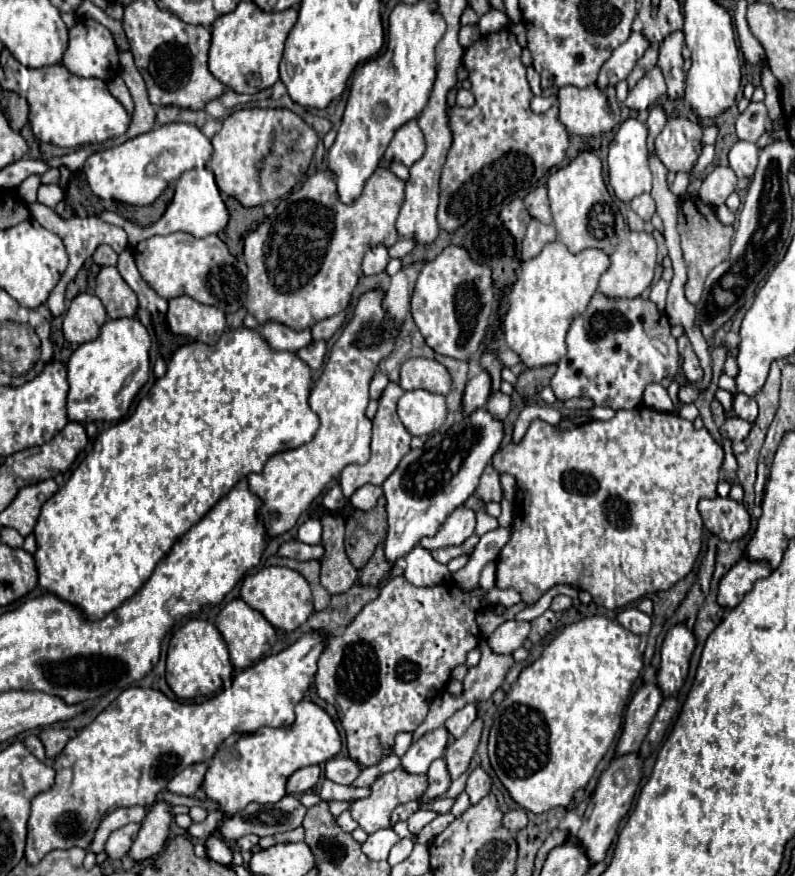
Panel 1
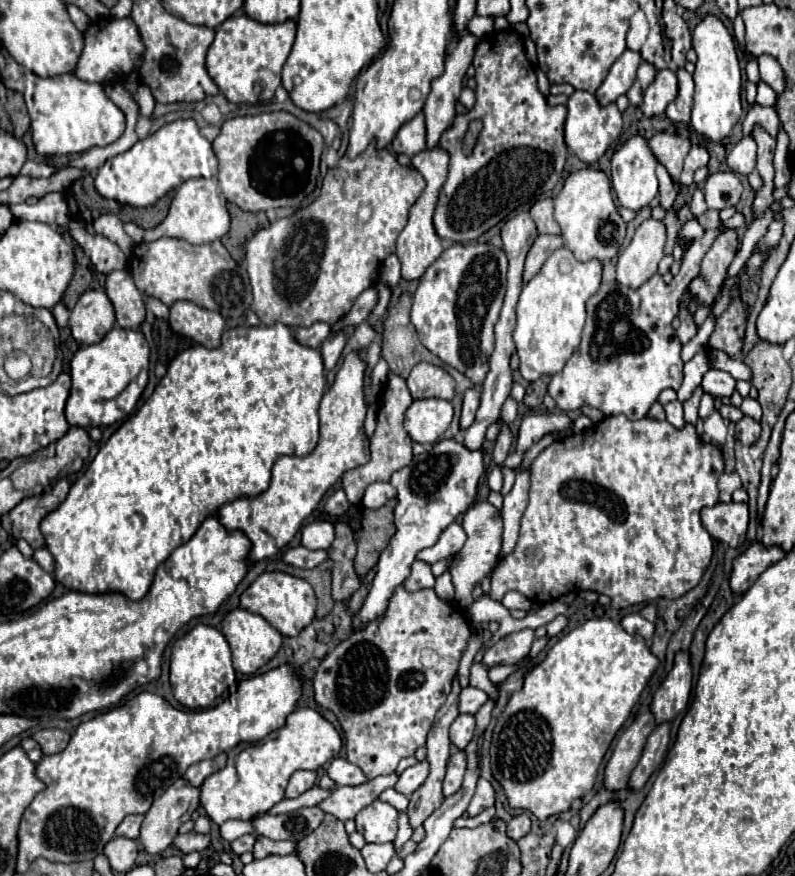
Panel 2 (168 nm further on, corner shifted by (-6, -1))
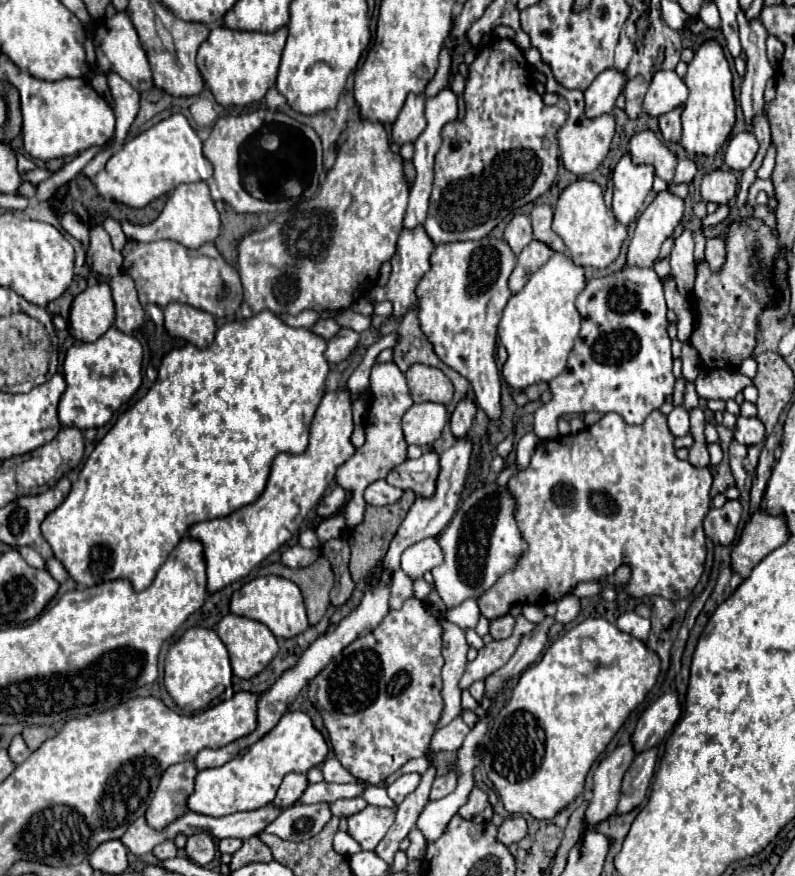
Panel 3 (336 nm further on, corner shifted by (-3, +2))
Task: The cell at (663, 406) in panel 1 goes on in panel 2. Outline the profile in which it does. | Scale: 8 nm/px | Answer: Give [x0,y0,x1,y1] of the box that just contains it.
[663,401,685,429]

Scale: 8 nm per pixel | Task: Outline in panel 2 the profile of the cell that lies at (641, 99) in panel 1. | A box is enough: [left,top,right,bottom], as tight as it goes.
[641,69,677,115]

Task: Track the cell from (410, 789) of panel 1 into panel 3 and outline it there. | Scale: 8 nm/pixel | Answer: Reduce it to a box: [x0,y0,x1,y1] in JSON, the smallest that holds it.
[348,806,394,850]

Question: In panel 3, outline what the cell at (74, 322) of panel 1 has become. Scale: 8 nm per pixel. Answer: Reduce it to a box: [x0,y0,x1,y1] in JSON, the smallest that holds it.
[68,282,114,342]

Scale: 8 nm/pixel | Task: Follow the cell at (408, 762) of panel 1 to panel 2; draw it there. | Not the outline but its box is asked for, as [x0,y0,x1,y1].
[395,759,429,795]

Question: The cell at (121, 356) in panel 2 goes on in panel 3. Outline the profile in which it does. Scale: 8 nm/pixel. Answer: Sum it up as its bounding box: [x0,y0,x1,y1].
[58,326,142,430]

